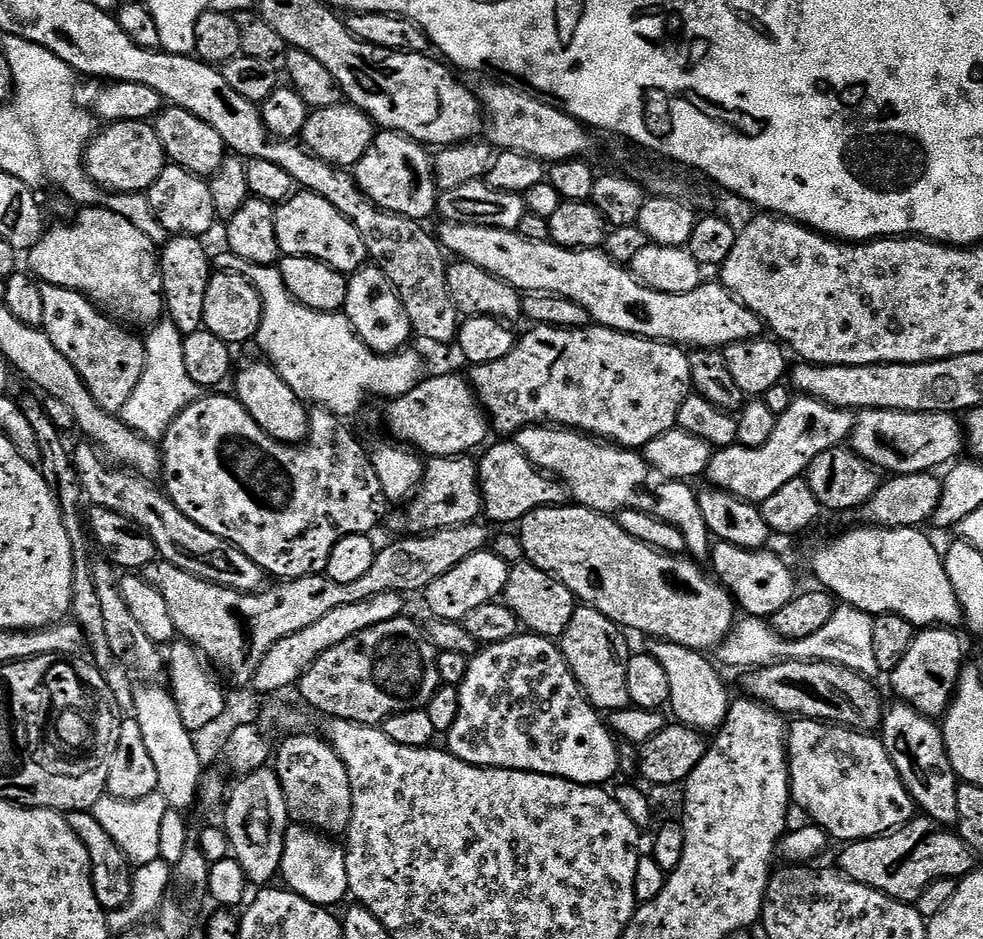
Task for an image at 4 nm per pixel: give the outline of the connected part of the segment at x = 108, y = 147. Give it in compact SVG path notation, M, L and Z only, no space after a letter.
M139 120L138 122L108 124L105 129L105 132L97 131L93 135L92 142L84 154L84 166L89 180L96 185L97 189L108 194L147 193L148 189L154 186L154 182L158 182L158 174L162 174L162 170L166 166L164 147L158 138L155 127L149 121Z

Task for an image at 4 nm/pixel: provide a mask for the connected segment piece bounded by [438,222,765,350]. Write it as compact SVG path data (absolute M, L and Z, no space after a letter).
M469 224L439 225L438 239L445 253L470 262L474 266L482 266L499 280L504 280L511 287L526 292L549 292L562 298L570 298L570 302L578 302L578 306L586 306L593 321L599 327L612 328L615 332L625 332L631 336L641 336L647 340L662 340L689 349L715 348L723 349L725 344L755 340L765 331L764 321L758 319L743 302L737 300L732 293L724 289L719 282L702 282L694 290L686 294L666 294L656 292L641 284L625 265L616 264L604 250L577 250L560 248L551 242L526 242L519 231L507 232L486 226L470 226Z

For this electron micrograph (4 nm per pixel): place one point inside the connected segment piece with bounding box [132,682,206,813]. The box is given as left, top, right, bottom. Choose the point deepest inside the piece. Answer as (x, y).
(170, 745)

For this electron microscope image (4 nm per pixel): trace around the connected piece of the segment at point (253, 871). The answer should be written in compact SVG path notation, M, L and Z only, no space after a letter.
M265 766L241 775L236 785L231 785L223 801L222 827L228 835L228 847L236 857L252 886L268 886L277 879L280 858L284 849L284 832L290 826L290 817L284 791L271 767Z

